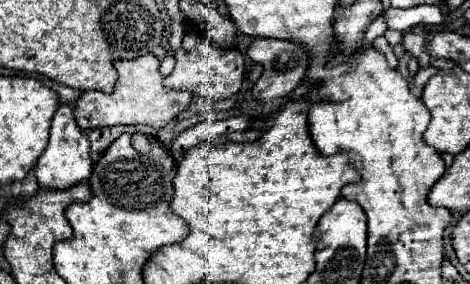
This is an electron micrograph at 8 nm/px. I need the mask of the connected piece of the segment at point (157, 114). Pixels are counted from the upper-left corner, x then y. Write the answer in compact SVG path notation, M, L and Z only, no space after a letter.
M149 53L133 61L115 61L115 69L119 73L117 85L113 93L101 91L85 91L75 105L75 119L81 129L95 127L111 127L111 125L151 125L165 127L171 119L183 113L195 95L183 89L167 89L163 85L163 73L159 71L161 61Z

